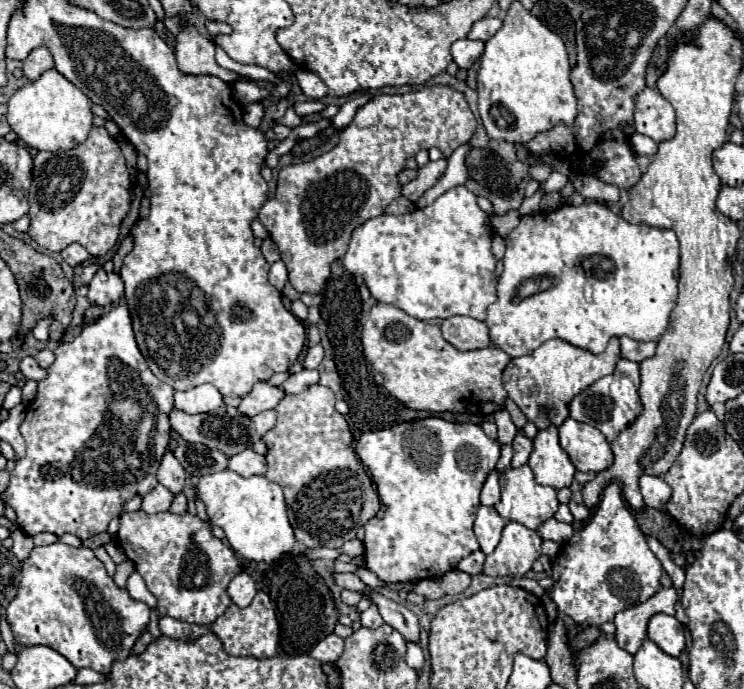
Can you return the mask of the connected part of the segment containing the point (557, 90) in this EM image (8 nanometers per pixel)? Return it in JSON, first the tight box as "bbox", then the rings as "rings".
{"bbox":[478,2,578,144],"rings":[[[512,2],[502,28],[484,44],[478,70],[478,112],[490,138],[514,144],[532,140],[556,122],[572,124],[578,114],[562,38],[520,2]]]}

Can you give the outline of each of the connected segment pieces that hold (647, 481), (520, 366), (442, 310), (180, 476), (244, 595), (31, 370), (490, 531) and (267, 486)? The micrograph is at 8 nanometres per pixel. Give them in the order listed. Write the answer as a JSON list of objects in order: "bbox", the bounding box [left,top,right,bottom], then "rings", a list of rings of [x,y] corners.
[{"bbox":[640,474,672,508],"rings":[[[650,474],[640,476],[640,492],[644,496],[644,504],[652,508],[662,508],[672,496],[672,488],[668,488],[668,484],[660,476]]]},{"bbox":[502,336,620,430],"rings":[[[616,336],[610,338],[608,348],[602,354],[572,346],[562,338],[554,338],[546,340],[532,354],[510,360],[510,364],[504,368],[502,382],[508,398],[512,398],[526,414],[526,418],[532,420],[540,430],[548,424],[560,426],[568,418],[568,400],[598,378],[612,374],[616,368],[616,360],[620,360],[620,342]]]},{"bbox":[344,186,498,320],"rings":[[[456,186],[456,188],[450,188],[448,192],[444,192],[440,198],[436,198],[430,206],[426,208],[416,208],[412,212],[406,212],[402,216],[388,216],[388,214],[382,214],[382,216],[376,216],[368,222],[364,222],[360,228],[356,228],[356,232],[352,234],[352,242],[350,242],[350,248],[344,256],[344,268],[352,274],[362,274],[364,276],[364,282],[370,290],[370,294],[378,300],[378,302],[386,302],[386,304],[392,304],[392,306],[398,306],[400,310],[404,310],[406,314],[410,314],[412,318],[418,318],[418,320],[432,320],[432,318],[450,318],[450,316],[470,316],[470,318],[476,318],[476,320],[484,320],[486,318],[486,312],[488,312],[488,306],[496,300],[496,284],[498,284],[498,276],[496,276],[496,258],[492,254],[492,224],[490,224],[490,218],[488,214],[476,204],[476,196],[466,188],[466,186]]]},{"bbox":[158,452,186,494],"rings":[[[172,452],[164,454],[162,464],[160,464],[160,472],[158,472],[158,480],[162,486],[166,486],[174,494],[182,492],[182,488],[186,484],[186,474]]]},{"bbox":[228,572,258,608],"rings":[[[240,572],[228,586],[228,594],[232,598],[232,602],[240,608],[252,604],[254,596],[256,596],[258,588],[256,588],[256,582],[246,574],[246,572]]]},{"bbox":[20,356,46,382],"rings":[[[26,356],[26,358],[20,360],[20,372],[22,372],[28,380],[36,380],[36,382],[46,376],[46,370],[42,370],[32,356]]]},{"bbox":[474,506,504,554],"rings":[[[480,506],[478,514],[476,514],[476,522],[474,522],[474,534],[480,542],[480,550],[484,554],[492,554],[494,548],[500,542],[500,534],[504,528],[504,520],[502,516],[488,506]]]},{"bbox":[198,470,294,562],"rings":[[[222,470],[202,476],[198,492],[206,504],[210,522],[224,530],[226,540],[238,556],[254,562],[272,562],[294,548],[294,530],[288,522],[280,484],[270,482],[266,476],[244,478],[232,470]]]}]

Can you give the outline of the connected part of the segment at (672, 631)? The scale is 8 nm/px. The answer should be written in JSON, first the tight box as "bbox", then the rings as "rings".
{"bbox":[648,614,684,656],"rings":[[[654,614],[648,622],[648,638],[670,656],[678,656],[684,648],[682,624],[668,614]]]}

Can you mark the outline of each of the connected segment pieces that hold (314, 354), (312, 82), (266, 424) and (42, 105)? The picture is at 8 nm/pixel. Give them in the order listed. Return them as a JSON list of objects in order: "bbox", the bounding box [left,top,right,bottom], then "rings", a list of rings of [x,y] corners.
[{"bbox":[302,344,324,370],"rings":[[[318,344],[318,346],[314,346],[314,348],[308,348],[308,352],[306,352],[306,358],[304,358],[302,366],[312,370],[312,368],[316,368],[316,366],[322,362],[322,356],[324,356],[324,350],[320,348],[320,344]]]},{"bbox":[296,68,328,100],"rings":[[[298,68],[296,70],[296,80],[298,80],[298,86],[302,88],[302,94],[306,98],[310,98],[310,100],[322,100],[328,94],[326,84],[310,70]]]},{"bbox":[170,406,276,456],"rings":[[[220,406],[216,412],[194,414],[192,416],[192,414],[186,414],[178,408],[172,408],[170,424],[172,424],[172,430],[176,430],[188,442],[204,444],[208,448],[216,448],[216,450],[222,450],[228,456],[234,456],[236,452],[242,452],[242,450],[250,448],[252,442],[258,442],[264,436],[264,432],[268,432],[276,424],[276,412],[266,410],[266,412],[262,412],[254,418],[246,418],[246,416],[238,414],[238,410],[232,408],[232,406]]]},{"bbox":[8,70,94,150],"rings":[[[46,70],[36,82],[20,88],[8,100],[8,124],[20,140],[36,150],[70,150],[88,138],[94,112],[92,102],[58,70]]]}]

